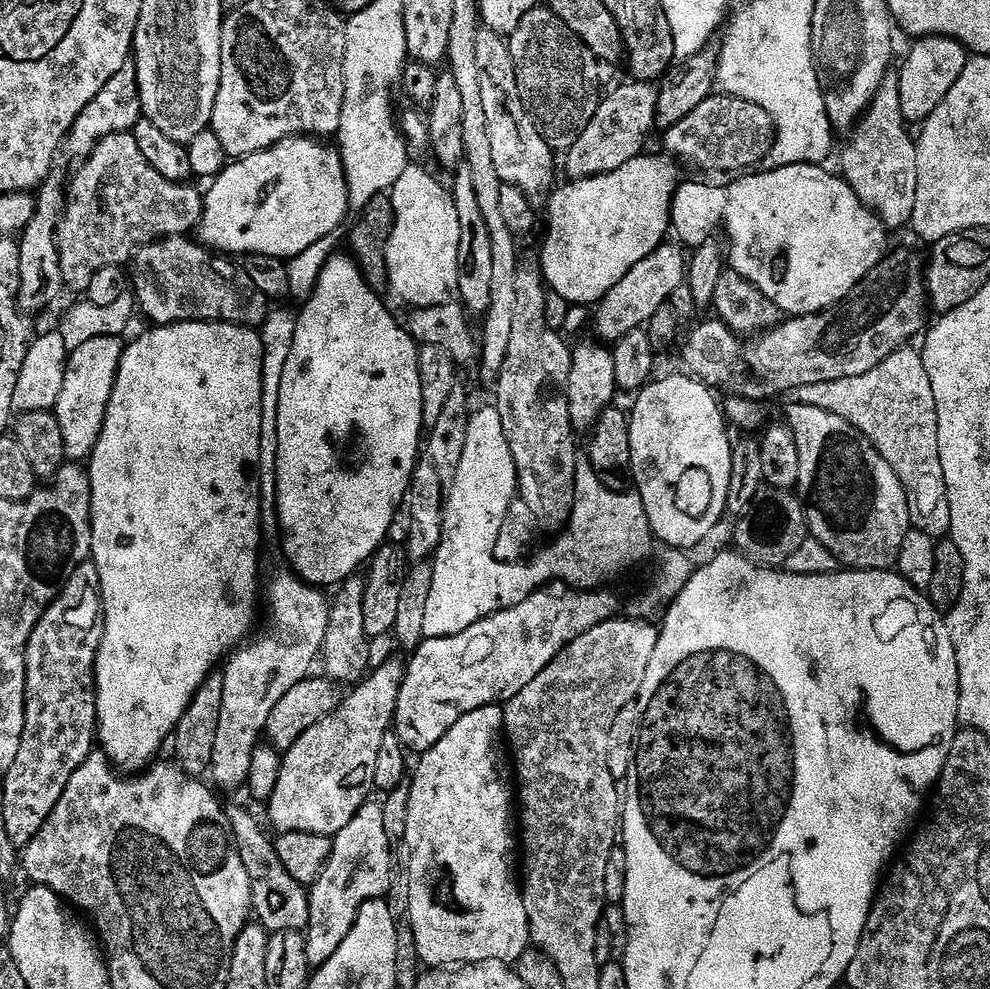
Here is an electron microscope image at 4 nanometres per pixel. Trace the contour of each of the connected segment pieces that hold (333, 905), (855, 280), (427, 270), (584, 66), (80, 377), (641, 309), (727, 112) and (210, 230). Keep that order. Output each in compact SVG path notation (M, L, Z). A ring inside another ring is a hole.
M365 802L346 826L332 842L332 857L330 862L326 862L326 870L318 878L316 884L311 885L308 901L310 902L310 918L304 941L306 942L306 958L308 959L309 969L315 970L321 968L330 958L334 958L334 950L346 942L346 934L354 926L358 918L360 908L368 900L379 900L387 897L393 891L392 885L392 844L388 841L390 830L386 822L382 822L382 807L379 803Z
M800 164L798 166L782 166L781 168L769 167L768 172L760 172L757 176L754 174L744 174L733 184L728 184L725 188L715 188L712 184L687 184L681 183L677 187L674 198L672 199L672 222L671 231L676 232L676 236L681 240L679 243L692 244L698 246L702 242L706 242L715 232L719 224L724 224L724 228L728 231L728 244L726 240L726 260L730 265L731 271L736 272L742 278L746 278L760 293L766 298L770 298L770 302L774 302L774 306L780 308L781 313L787 314L789 317L812 316L815 312L821 312L827 308L832 308L836 304L840 304L844 299L855 290L866 278L866 274L870 274L870 270L874 270L874 266L878 266L880 261L884 259L888 248L889 229L884 227L874 212L871 212L865 204L858 198L858 194L854 194L854 190L849 184L843 180L835 171L827 172L827 167L819 164Z
M409 166L390 190L394 230L386 246L388 287L413 309L450 304L458 296L458 242L462 234L452 211L452 193L424 168Z
M543 6L532 8L522 22L518 22L518 28L508 40L508 49L518 74L516 88L544 141L553 150L572 148L574 142L582 138L582 130L590 126L590 118L594 118L602 99L595 54L558 14Z
M98 337L69 353L62 391L54 409L58 426L62 426L64 454L69 461L84 462L91 457L102 434L105 412L109 406L110 394L113 393L123 349L124 342L121 337Z
M658 247L646 258L642 258L642 262L638 262L638 266L634 266L630 274L626 274L626 278L622 278L622 282L618 282L618 286L611 288L603 300L595 305L595 335L601 341L615 342L635 328L644 328L648 320L654 318L656 311L669 303L674 290L685 283L686 256L679 252L679 247L668 247Z
M716 92L708 96L705 102L697 107L687 118L682 118L681 122L678 122L677 126L669 128L665 131L664 146L666 149L665 153L670 155L673 159L677 161L682 160L684 163L704 170L706 172L744 172L753 168L750 168L761 162L765 163L770 154L770 150L773 149L773 144L776 141L776 127L774 126L773 119L770 118L770 114L767 114L766 110L763 110L760 106L755 105L752 102L746 102L745 99L739 99L737 96L725 96L724 93Z
M293 136L283 140L280 144L275 144L266 152L255 152L249 156L242 156L233 159L231 163L224 168L220 175L211 181L212 189L206 192L204 196L204 212L200 216L198 225L199 243L207 246L209 249L215 250L220 254L232 254L228 252L244 252L243 254L255 254L257 256L278 256L281 258L291 258L293 256L301 256L306 250L310 250L310 246L314 246L314 242L318 242L322 238L326 238L326 234L330 234L335 228L341 227L349 219L350 209L348 206L348 187L346 186L346 174L342 166L342 158L339 151L335 147L327 148L327 143L321 142L316 138L307 136Z

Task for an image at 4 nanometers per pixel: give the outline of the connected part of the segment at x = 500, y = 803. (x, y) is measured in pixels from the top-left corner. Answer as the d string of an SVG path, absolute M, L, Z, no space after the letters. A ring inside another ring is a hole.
M499 703L487 704L482 706L478 710L470 710L470 714L466 714L462 718L458 718L458 722L454 722L454 726L450 726L450 730L446 730L444 737L440 739L432 748L429 748L427 752L423 753L419 757L420 765L415 765L414 771L410 776L410 783L412 789L410 790L410 806L408 807L408 817L406 818L406 826L402 833L402 839L408 843L408 885L406 885L406 891L408 893L408 905L410 906L410 922L414 926L414 942L416 943L416 954L421 965L427 966L429 969L434 968L447 968L449 966L459 966L462 964L481 964L482 962L490 962L491 960L497 960L503 964L509 966L515 965L524 951L530 947L530 941L532 939L532 931L528 925L528 915L526 914L526 906L524 905L524 893L521 885L512 877L512 832L514 836L514 792L508 789L508 784L504 781L504 776L500 773L500 744L502 748L502 737L504 736L504 710Z

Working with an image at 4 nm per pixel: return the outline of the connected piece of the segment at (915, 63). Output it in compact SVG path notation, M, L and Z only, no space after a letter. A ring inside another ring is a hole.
M925 36L917 39L916 44L908 52L904 65L898 71L900 97L902 98L902 114L909 125L923 125L924 121L938 110L938 106L950 94L954 82L962 78L962 70L966 70L970 53L957 40L948 36Z

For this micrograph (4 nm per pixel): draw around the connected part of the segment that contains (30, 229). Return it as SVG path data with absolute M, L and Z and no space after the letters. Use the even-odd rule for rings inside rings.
M129 62L122 66L122 70L118 70L118 74L114 74L114 78L110 78L110 82L106 82L106 86L102 86L94 102L90 102L90 106L86 106L86 110L78 114L74 126L64 139L63 155L58 160L59 166L53 167L47 180L38 189L34 218L30 218L30 222L18 236L20 289L16 300L20 304L20 311L37 314L36 312L42 311L43 308L50 307L59 298L60 292L65 291L56 245L56 228L64 216L66 203L66 176L64 180L64 172L60 167L71 169L77 163L76 156L87 158L96 149L96 143L99 140L106 138L111 132L131 132L140 119L142 119L142 113L140 91L136 81L136 65Z

